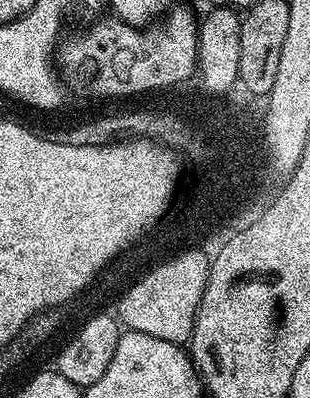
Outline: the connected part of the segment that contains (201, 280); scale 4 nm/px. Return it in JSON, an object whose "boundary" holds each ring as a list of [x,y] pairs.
{"boundary":[[[194,249],[179,250],[155,262],[122,292],[118,299],[116,315],[123,328],[148,333],[148,337],[160,337],[160,341],[172,341],[179,345],[189,344],[198,306],[204,297],[211,260],[209,254],[190,250]]]}

